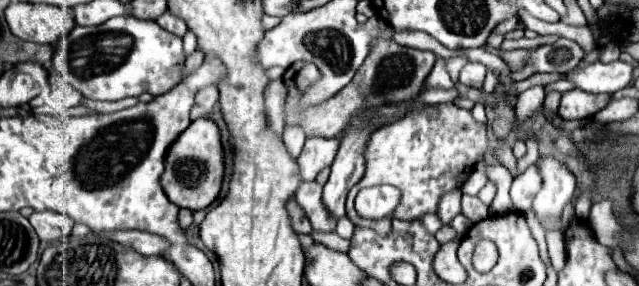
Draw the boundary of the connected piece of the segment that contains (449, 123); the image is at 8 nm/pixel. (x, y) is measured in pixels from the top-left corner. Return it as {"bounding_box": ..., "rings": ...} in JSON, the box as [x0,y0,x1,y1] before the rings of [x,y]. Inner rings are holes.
{"bounding_box":[346,102,488,234],"rings":[[[450,102],[446,104],[432,104],[430,108],[422,108],[422,110],[414,110],[408,112],[404,118],[382,126],[380,130],[376,130],[368,142],[366,148],[366,172],[362,176],[362,180],[348,192],[348,200],[346,200],[346,214],[348,218],[358,224],[358,226],[368,226],[374,228],[380,234],[386,234],[390,230],[390,220],[402,218],[402,220],[414,220],[414,218],[422,218],[424,214],[434,214],[438,210],[438,202],[446,192],[454,192],[454,190],[462,190],[464,182],[468,180],[468,176],[472,174],[476,162],[488,152],[488,126],[486,124],[478,124],[468,110],[462,110]],[[376,184],[392,184],[402,192],[402,198],[394,210],[392,216],[386,216],[382,220],[368,220],[358,216],[358,212],[354,210],[354,198],[358,194],[358,190],[366,188],[366,186],[376,186]]]}

